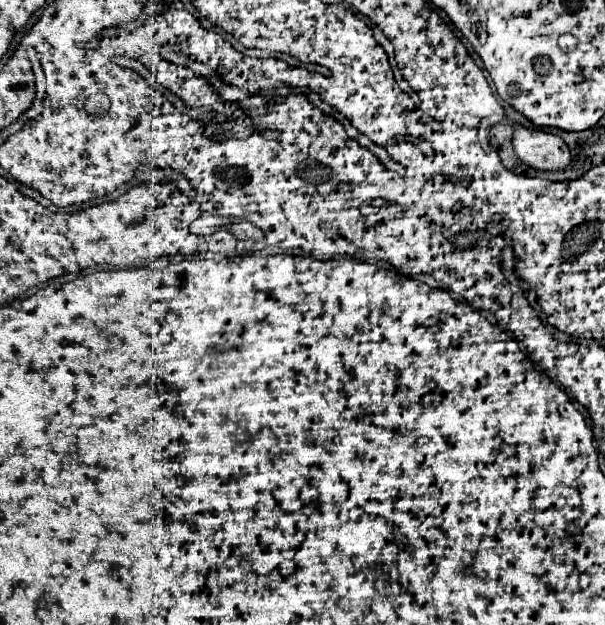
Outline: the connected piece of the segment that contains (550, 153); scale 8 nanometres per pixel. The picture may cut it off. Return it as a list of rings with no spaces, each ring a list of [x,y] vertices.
[[[519,123],[513,127],[513,151],[525,165],[537,171],[563,171],[571,163],[571,151],[559,135],[527,129]]]

